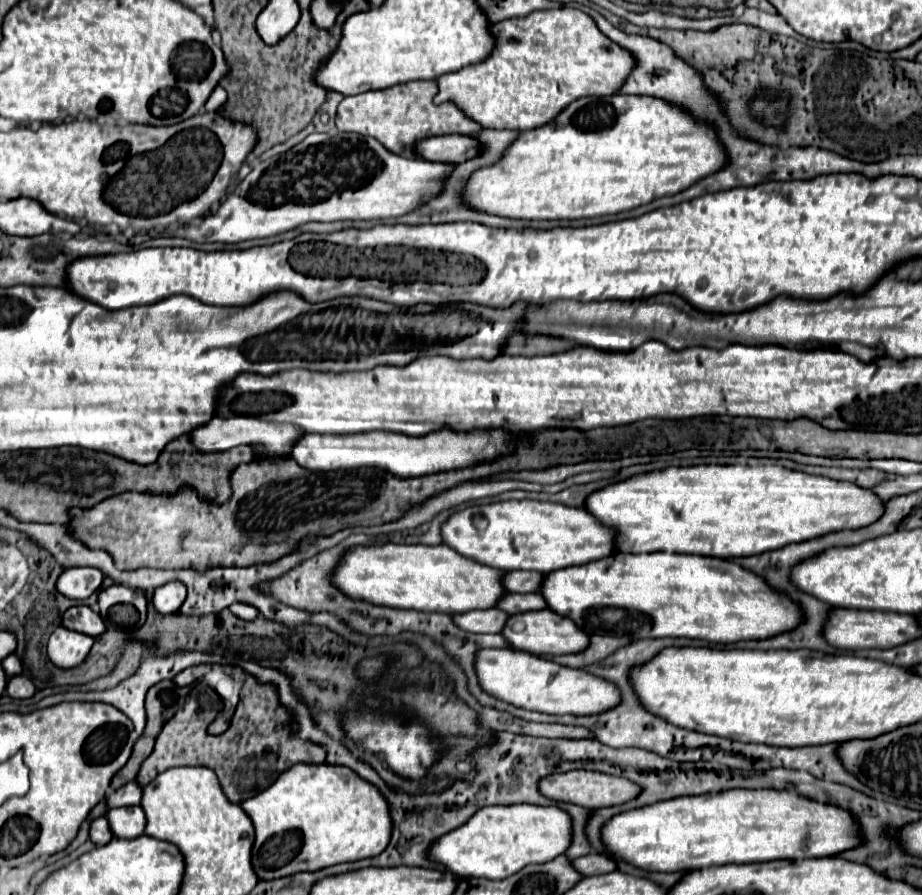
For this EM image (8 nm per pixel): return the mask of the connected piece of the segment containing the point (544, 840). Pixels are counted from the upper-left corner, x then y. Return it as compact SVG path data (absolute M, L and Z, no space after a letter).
M486 806L478 810L466 824L454 828L434 840L426 850L426 858L442 864L462 878L508 878L528 864L544 864L564 854L570 846L570 816L556 806Z

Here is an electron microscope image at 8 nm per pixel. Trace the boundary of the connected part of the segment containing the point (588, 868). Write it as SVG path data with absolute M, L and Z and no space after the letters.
M586 854L586 856L580 856L580 858L572 860L572 866L582 876L594 876L594 874L604 874L604 872L616 870L616 862L612 862L604 854Z

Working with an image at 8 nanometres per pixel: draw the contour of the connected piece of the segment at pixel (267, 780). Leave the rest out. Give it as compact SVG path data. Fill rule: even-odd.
M234 666L234 684L240 690L240 702L232 716L230 728L220 736L208 734L206 728L198 728L198 732L160 732L154 752L146 758L136 778L142 786L152 782L160 772L174 766L208 766L216 770L228 800L238 804L266 790L284 770L292 768L294 764L320 764L326 760L326 746L300 740L296 736L292 730L294 716L280 704L278 688L274 684L258 682L258 678L240 666Z

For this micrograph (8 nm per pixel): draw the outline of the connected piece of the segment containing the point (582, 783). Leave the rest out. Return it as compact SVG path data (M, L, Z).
M572 770L572 772L550 774L546 778L540 778L538 780L538 790L546 798L552 798L556 802L578 804L578 806L588 808L588 810L624 804L624 802L632 800L640 792L640 788L636 784L632 784L632 782L628 782L624 778L616 778L616 776L602 774L602 772L586 772L586 770Z

